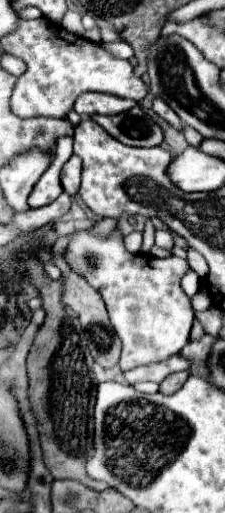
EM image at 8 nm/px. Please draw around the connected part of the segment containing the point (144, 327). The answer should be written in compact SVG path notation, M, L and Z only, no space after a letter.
M89 230L73 232L73 238L65 250L65 260L73 272L83 276L103 296L111 326L123 342L121 360L119 360L119 366L123 372L137 366L163 362L169 356L175 356L183 350L183 346L189 340L191 322L195 318L189 296L181 288L181 278L189 272L187 260L177 256L169 256L161 260L151 254L131 254L127 252L123 244L123 234L119 230L113 230L109 236L93 236Z

